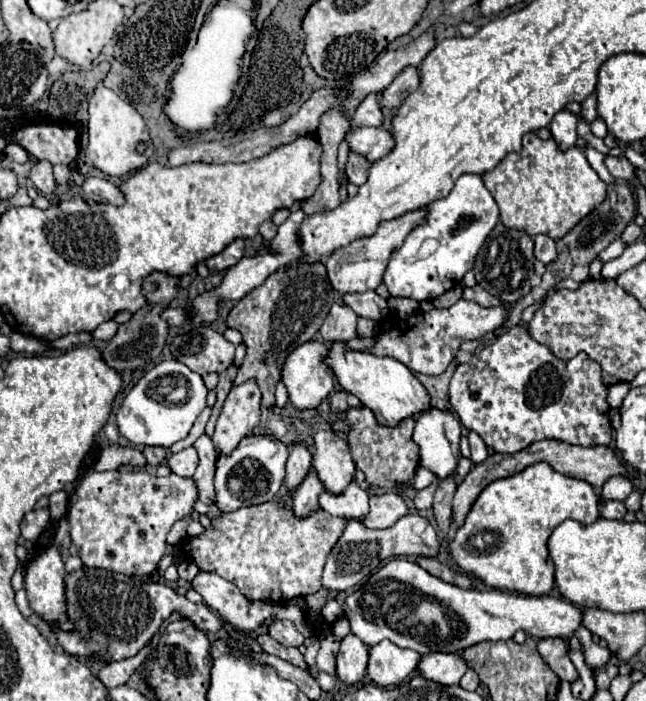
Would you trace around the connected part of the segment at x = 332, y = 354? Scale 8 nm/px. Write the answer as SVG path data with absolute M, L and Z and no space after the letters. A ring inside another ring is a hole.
M332 342L324 362L336 374L338 384L346 392L358 396L362 404L368 406L376 414L378 422L384 426L394 426L402 418L416 416L430 408L430 398L426 388L402 362L394 358L380 358L368 350L350 350L346 342Z

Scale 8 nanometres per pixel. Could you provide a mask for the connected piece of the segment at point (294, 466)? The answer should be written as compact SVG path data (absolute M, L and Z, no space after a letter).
M302 442L292 444L290 456L286 462L286 478L284 478L284 486L288 488L288 492L294 492L302 484L302 480L310 472L310 468L312 468L310 450Z

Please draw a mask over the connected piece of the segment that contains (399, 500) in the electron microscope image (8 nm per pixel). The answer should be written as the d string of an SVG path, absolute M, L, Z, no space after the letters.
M386 492L386 494L376 494L370 498L370 514L362 518L362 522L368 528L388 528L392 526L398 518L406 516L410 510L406 506L404 496Z

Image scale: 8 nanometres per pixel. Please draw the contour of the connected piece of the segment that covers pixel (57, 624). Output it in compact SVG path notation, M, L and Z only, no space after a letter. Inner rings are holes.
M50 546L44 554L40 554L28 568L24 574L24 588L30 600L30 608L48 624L60 630L72 630L76 628L76 624L72 624L66 616L66 588L64 588L64 562L62 556L58 552L56 546Z

